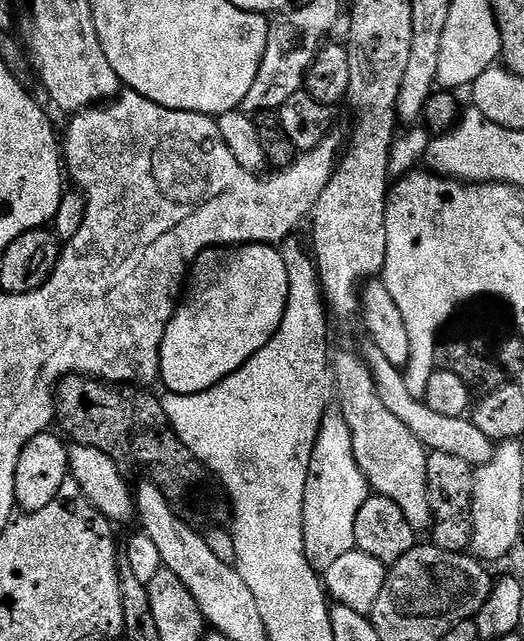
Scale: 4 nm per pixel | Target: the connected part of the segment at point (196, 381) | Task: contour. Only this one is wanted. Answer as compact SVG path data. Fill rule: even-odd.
M248 243L222 246L222 258L218 258L218 254L212 254L212 247L207 248L191 269L190 287L183 299L177 303L176 313L166 326L166 334L160 347L158 372L159 375L164 375L165 382L172 387L169 389L199 390L212 387L232 372L237 372L253 354L262 350L262 346L266 346L279 330L280 314L287 292L283 261L280 261L280 256L276 256L276 252L272 252L275 243Z

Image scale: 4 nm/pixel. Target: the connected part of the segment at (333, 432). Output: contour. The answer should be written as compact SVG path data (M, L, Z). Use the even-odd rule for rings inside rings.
M325 415L320 423L304 499L304 546L309 561L320 570L325 570L342 554L357 547L358 514L370 495L368 479L355 460L350 426L342 415L332 415Z

